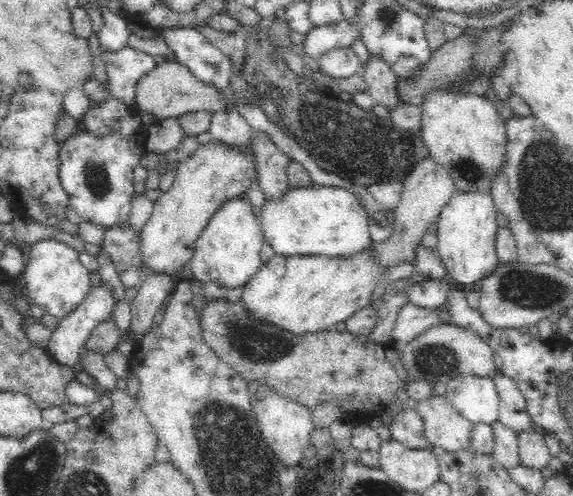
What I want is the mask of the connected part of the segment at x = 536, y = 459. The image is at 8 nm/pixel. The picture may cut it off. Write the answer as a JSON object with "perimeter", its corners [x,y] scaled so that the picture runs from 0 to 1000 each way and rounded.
{"perimeter":[[[927,863],[920,871],[904,875],[902,895],[908,907],[911,940],[946,950],[960,938],[960,909],[953,899],[953,885],[935,863]]]}

